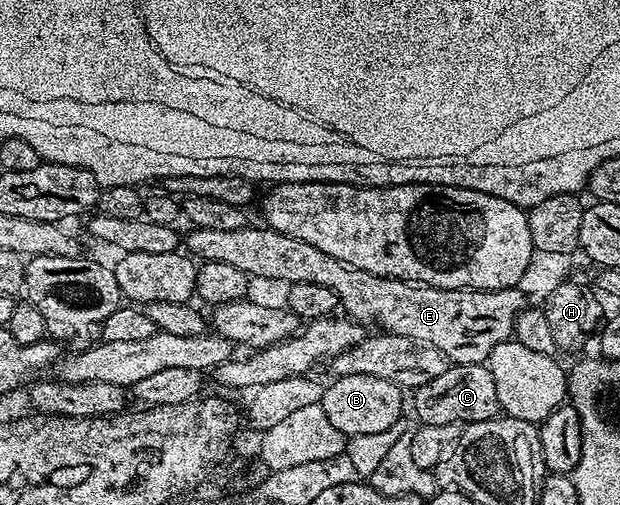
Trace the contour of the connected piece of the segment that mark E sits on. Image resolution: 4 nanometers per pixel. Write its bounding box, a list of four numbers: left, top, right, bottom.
[185,226,525,364]

